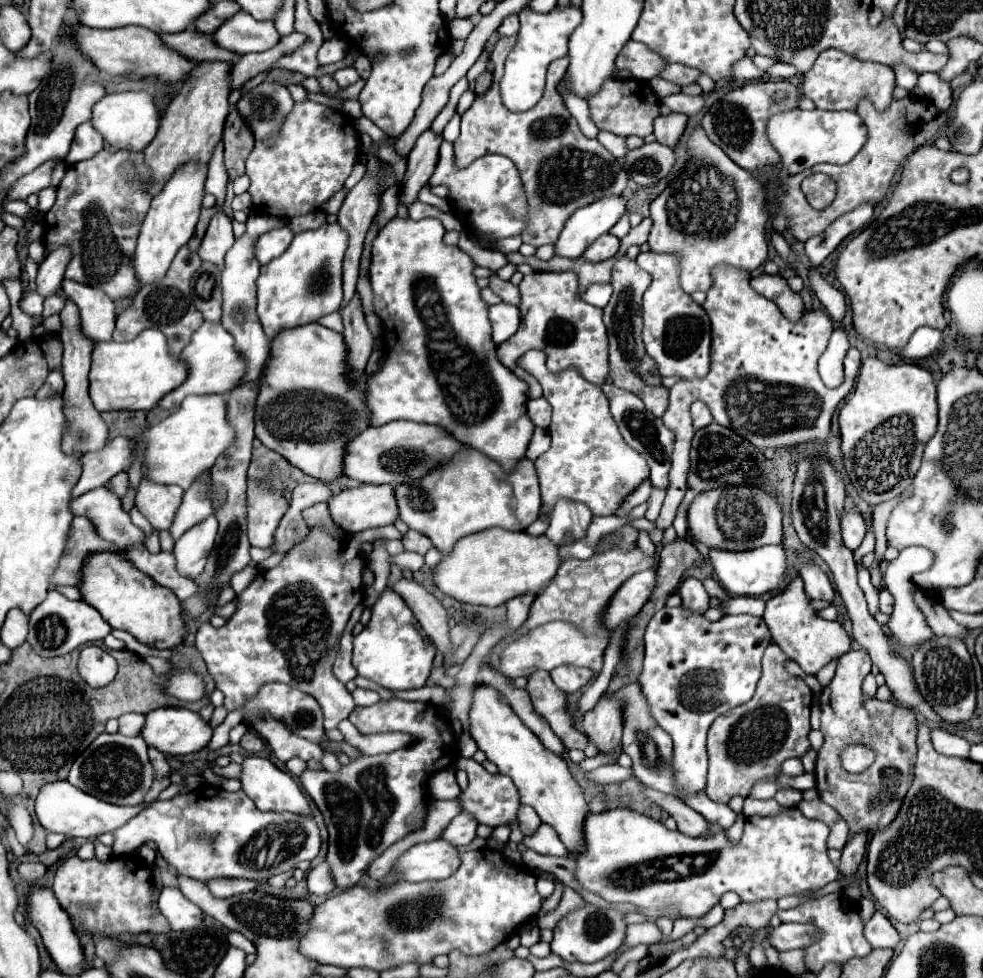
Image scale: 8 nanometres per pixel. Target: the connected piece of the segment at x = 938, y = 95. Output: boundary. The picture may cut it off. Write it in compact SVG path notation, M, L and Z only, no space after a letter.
M926 72L926 74L920 74L918 86L926 94L926 98L930 102L934 102L940 110L948 110L950 108L950 104L952 104L950 82L940 80L938 74L934 74L934 72Z

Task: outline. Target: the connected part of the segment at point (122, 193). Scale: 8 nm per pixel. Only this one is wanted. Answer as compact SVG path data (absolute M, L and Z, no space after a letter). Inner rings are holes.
M102 150L98 156L90 160L70 164L62 182L56 188L56 204L44 216L44 248L56 250L60 246L68 246L72 250L70 264L66 266L66 278L102 288L112 300L130 296L136 292L136 276L130 266L130 258L134 256L136 236L140 232L142 220L150 206L150 196L142 192L142 186L134 184L134 180L142 180L148 176L142 152ZM122 162L132 162L136 172L134 176L126 176L120 172Z

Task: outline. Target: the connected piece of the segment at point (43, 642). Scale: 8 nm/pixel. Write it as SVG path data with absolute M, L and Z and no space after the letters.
M56 590L48 592L48 598L32 612L30 616L30 632L28 632L28 644L34 648L44 658L54 658L54 656L64 656L70 654L74 648L86 644L86 642L96 642L102 640L106 634L110 634L112 628L110 624L100 616L100 612L86 604L84 600L72 602L66 596L62 596Z

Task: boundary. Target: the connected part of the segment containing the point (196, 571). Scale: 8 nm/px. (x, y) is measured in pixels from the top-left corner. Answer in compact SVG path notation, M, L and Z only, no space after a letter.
M210 516L176 540L174 558L176 558L176 568L178 572L182 572L182 576L194 580L194 576L200 576L204 572L206 560L214 546L216 530L218 530L218 520L216 516Z

